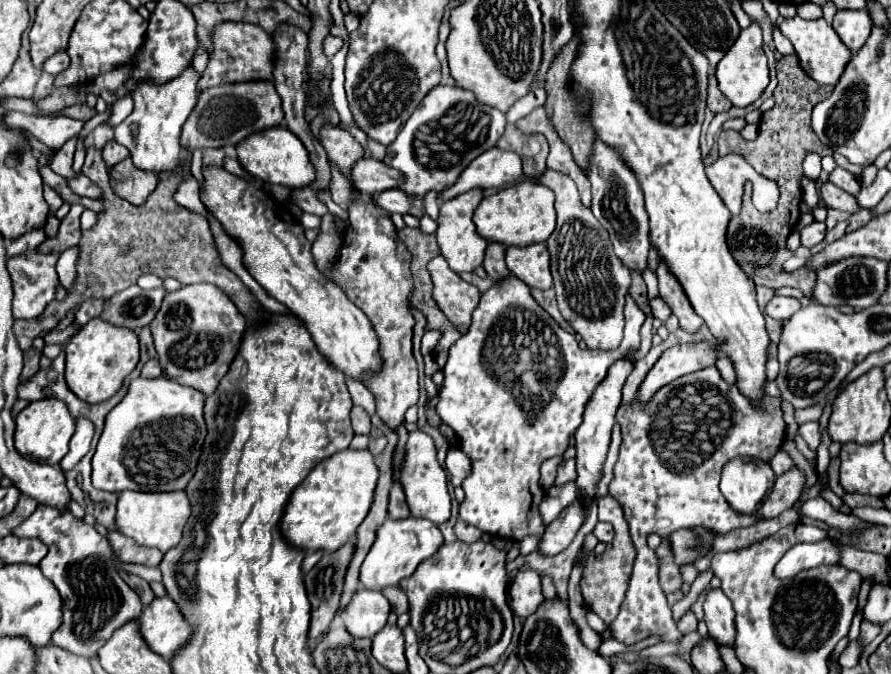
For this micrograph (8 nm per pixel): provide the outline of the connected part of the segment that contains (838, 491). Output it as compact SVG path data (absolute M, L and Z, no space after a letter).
M840 458L831 459L827 472L829 475L829 487L837 496L842 497L843 494L845 494L845 490L843 490L842 486L839 484L838 479L840 463Z

